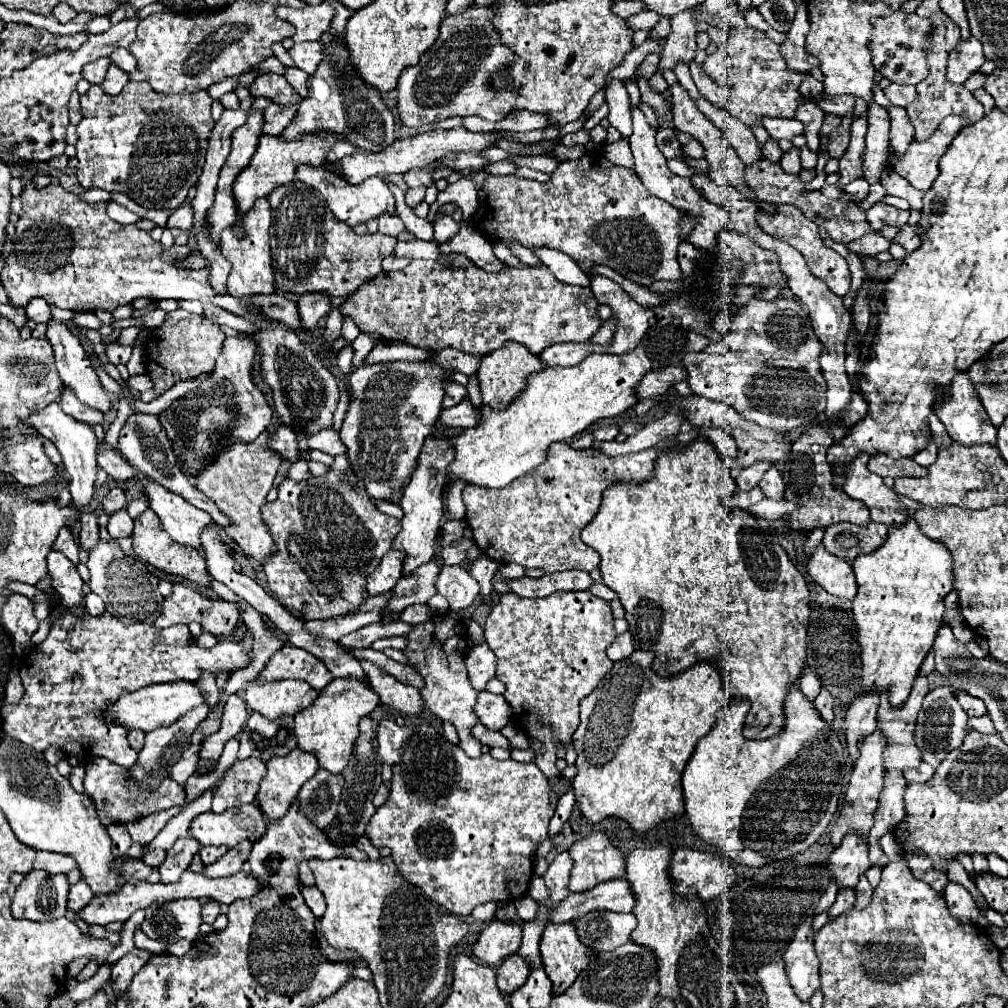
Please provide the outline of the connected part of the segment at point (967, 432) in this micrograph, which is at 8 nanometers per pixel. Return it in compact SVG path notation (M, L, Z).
M959 372L957 378L953 378L951 398L947 402L941 400L935 414L945 424L951 440L963 446L997 444L997 428L993 428L991 420L985 416L985 408L981 408L967 374Z

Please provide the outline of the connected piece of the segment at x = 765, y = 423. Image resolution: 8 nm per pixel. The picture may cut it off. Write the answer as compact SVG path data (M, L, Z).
M687 354L681 358L687 372L687 384L693 394L731 406L745 420L775 432L789 432L801 424L811 424L825 410L825 378L819 364L809 362L807 368L787 368L771 364L751 364L735 354Z

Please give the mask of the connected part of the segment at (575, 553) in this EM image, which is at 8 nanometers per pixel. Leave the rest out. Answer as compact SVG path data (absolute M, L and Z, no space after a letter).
M553 444L553 448L549 448L549 460L545 460L545 464L541 464L533 472L527 472L525 476L519 476L517 480L513 480L509 488L501 488L501 490L465 488L463 490L463 502L467 506L465 518L469 528L473 530L473 540L485 556L489 556L491 560L497 560L499 564L515 562L515 564L521 564L523 568L539 568L545 574L563 572L563 570L591 572L593 568L599 566L601 558L593 548L583 544L581 530L597 514L603 492L617 482L641 484L651 480L655 476L655 460L663 448L665 444L659 444L637 454L607 456L601 450L575 450L567 444Z

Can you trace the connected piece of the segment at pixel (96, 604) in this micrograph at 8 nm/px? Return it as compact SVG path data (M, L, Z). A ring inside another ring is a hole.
M87 594L87 610L91 616L101 616L105 612L105 604L101 598L97 598L97 594Z

